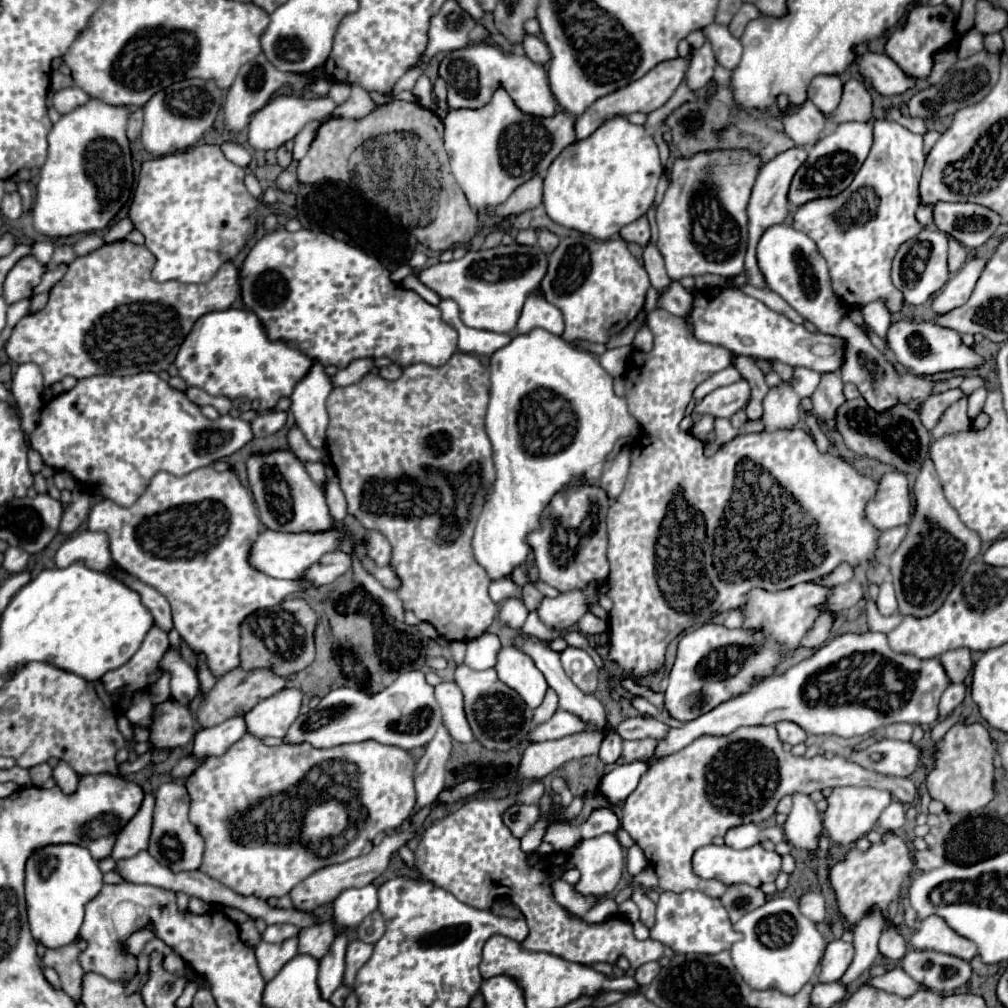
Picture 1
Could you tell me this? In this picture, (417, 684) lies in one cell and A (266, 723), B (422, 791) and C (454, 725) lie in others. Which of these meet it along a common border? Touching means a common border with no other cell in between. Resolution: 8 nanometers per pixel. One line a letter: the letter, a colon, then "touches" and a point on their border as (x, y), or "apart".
A: touches (290, 725)
B: touches (434, 735)
C: touches (437, 703)

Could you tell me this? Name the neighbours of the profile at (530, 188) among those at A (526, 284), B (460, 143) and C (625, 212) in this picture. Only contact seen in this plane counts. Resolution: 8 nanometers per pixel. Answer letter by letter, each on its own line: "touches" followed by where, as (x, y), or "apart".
A: apart
B: touches (513, 192)
C: touches (541, 189)

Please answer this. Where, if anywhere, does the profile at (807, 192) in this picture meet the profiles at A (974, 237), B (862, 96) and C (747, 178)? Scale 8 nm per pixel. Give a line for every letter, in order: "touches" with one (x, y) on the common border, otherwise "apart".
A: apart
B: touches (850, 120)
C: apart

